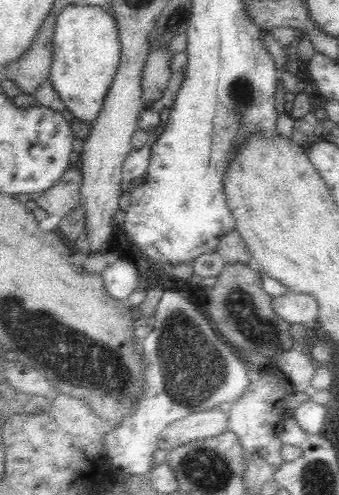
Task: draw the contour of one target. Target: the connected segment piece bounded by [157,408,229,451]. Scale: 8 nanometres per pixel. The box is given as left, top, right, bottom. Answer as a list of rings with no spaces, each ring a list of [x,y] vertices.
[[[220,408],[192,412],[164,428],[160,433],[157,448],[168,451],[174,446],[180,446],[192,440],[202,440],[222,434],[227,430],[228,419],[228,414],[225,415]]]

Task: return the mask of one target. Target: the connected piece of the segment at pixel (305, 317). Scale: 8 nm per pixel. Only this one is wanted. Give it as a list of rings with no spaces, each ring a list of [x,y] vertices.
[[[288,291],[272,300],[272,309],[280,319],[290,324],[314,322],[318,316],[318,304],[312,294]]]

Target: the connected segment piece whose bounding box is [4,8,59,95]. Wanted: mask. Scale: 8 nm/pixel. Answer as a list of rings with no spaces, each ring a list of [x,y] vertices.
[[[53,8],[44,18],[36,38],[28,51],[20,58],[4,66],[4,72],[10,81],[18,87],[19,92],[34,95],[34,90],[50,76],[52,62],[52,38],[54,25],[59,13],[54,14]]]

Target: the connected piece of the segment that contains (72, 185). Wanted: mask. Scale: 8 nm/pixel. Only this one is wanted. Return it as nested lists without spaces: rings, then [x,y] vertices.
[[[79,166],[66,169],[56,186],[40,193],[37,206],[45,210],[48,216],[68,216],[70,210],[81,206],[82,181],[83,174]]]

